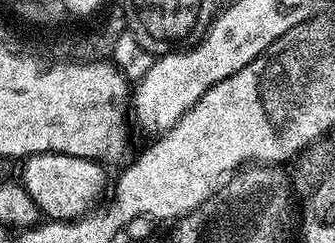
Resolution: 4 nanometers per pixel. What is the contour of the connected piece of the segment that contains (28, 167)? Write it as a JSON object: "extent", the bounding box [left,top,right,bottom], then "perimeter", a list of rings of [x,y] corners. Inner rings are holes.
{"extent":[22,153,105,221],"perimeter":[[[34,153],[23,165],[22,183],[26,191],[30,191],[30,199],[38,203],[45,218],[53,221],[74,221],[97,208],[98,202],[105,196],[105,166],[101,162],[61,153]]]}

